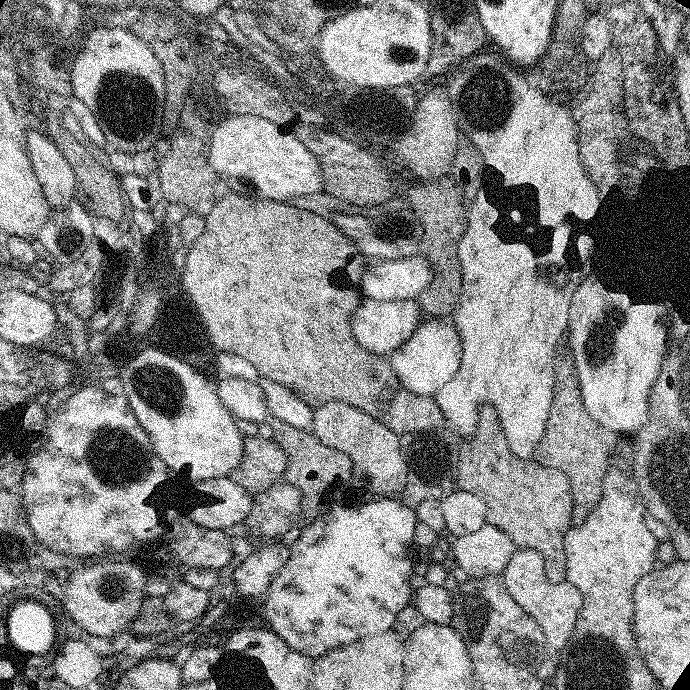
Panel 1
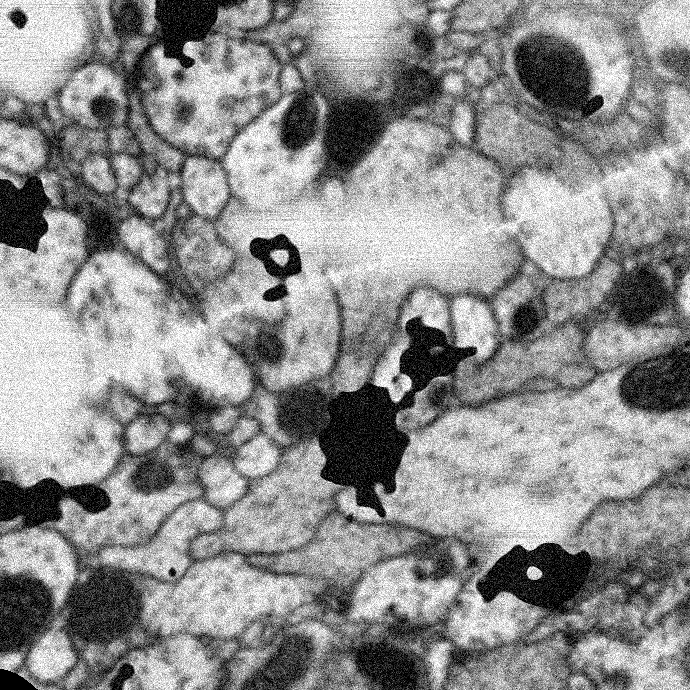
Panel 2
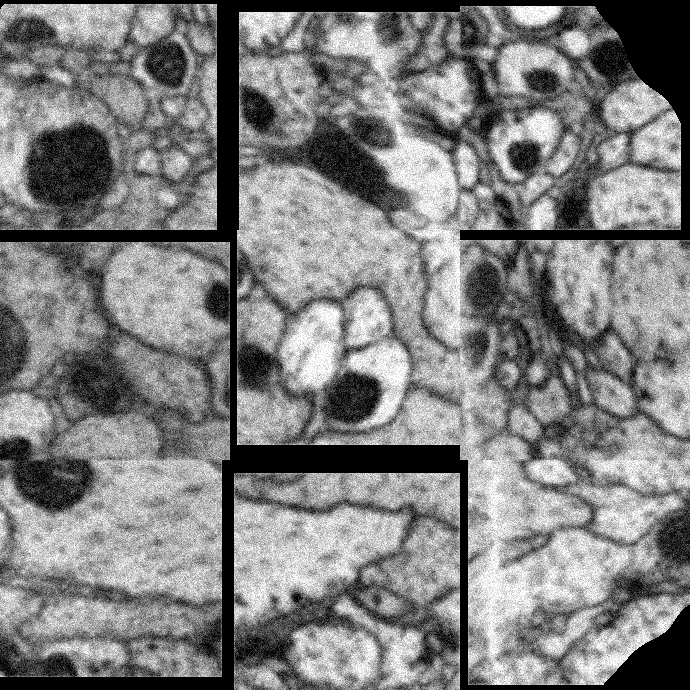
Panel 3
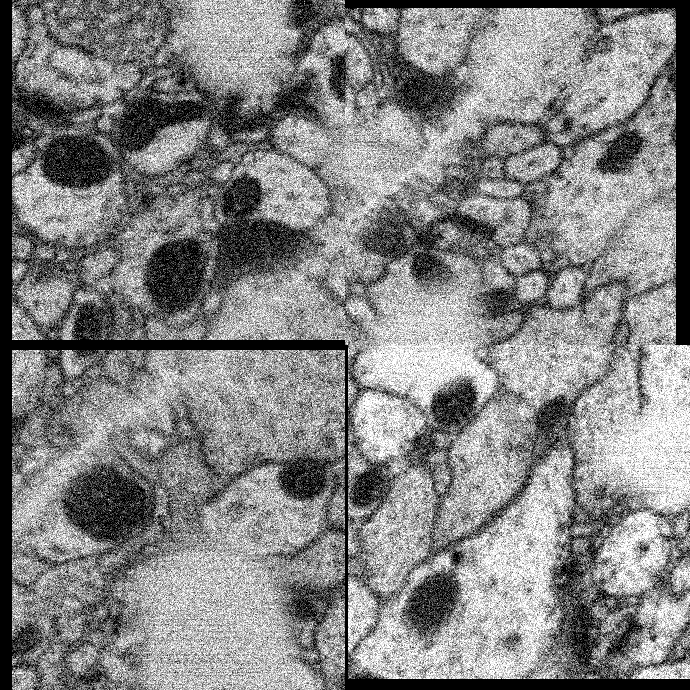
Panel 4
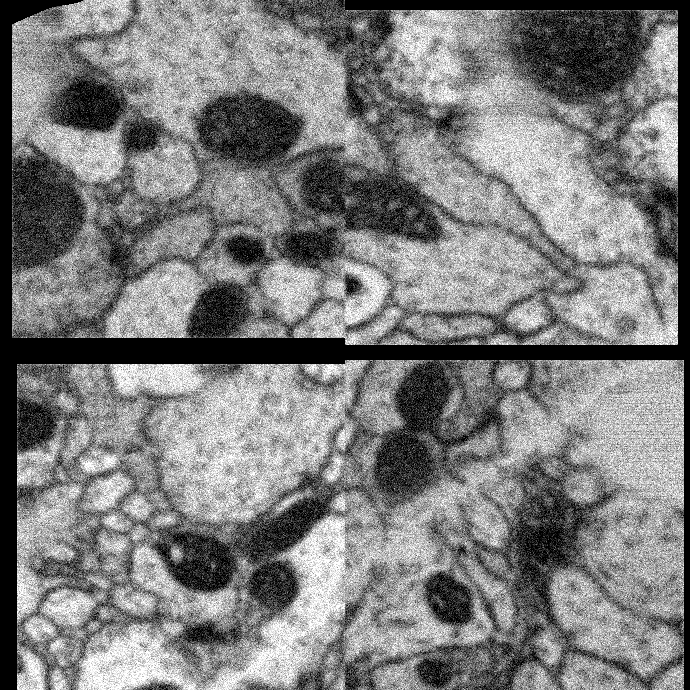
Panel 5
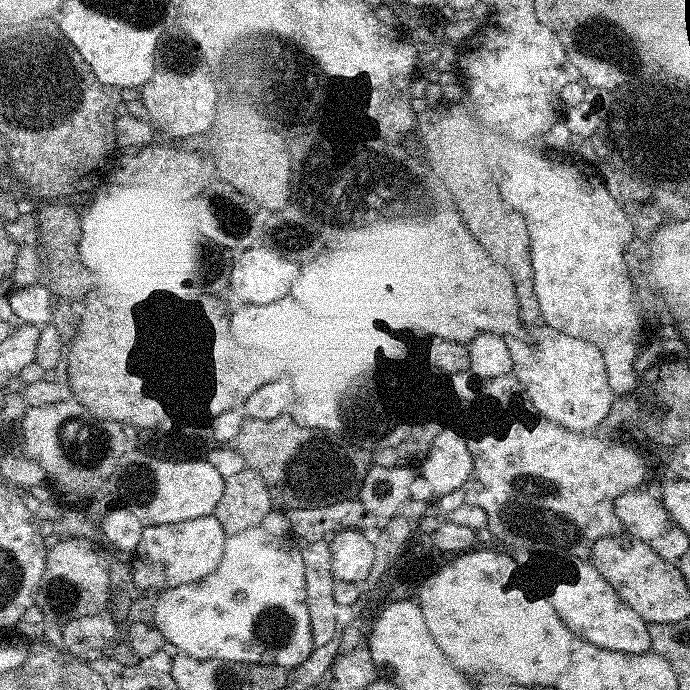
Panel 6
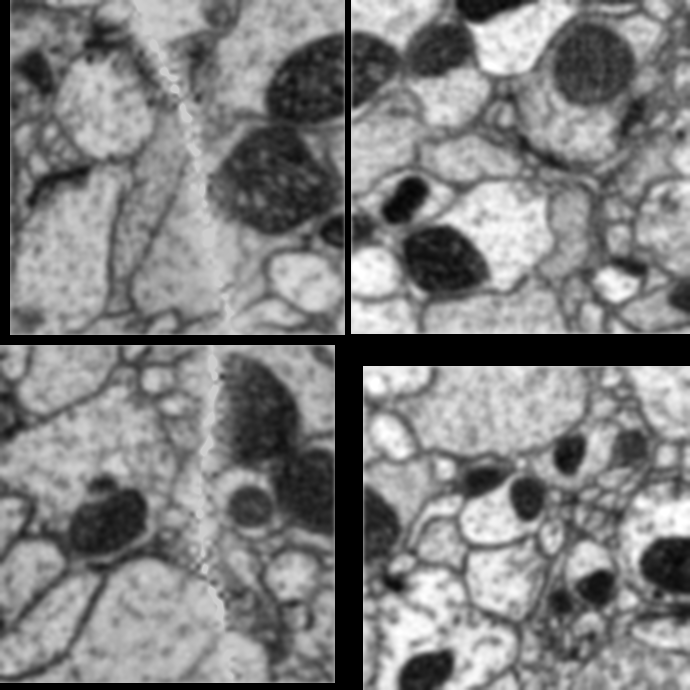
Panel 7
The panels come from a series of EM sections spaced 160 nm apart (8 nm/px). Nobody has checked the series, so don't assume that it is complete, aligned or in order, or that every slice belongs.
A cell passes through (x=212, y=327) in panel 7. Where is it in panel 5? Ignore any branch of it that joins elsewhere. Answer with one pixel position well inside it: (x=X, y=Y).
(x=445, y=330)

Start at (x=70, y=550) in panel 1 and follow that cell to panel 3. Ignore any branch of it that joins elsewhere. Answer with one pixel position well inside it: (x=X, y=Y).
(x=457, y=96)

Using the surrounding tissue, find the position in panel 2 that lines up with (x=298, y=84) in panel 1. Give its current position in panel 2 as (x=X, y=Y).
(x=665, y=247)

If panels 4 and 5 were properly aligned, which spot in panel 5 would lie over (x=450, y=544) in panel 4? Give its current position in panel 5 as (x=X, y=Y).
(x=292, y=166)

